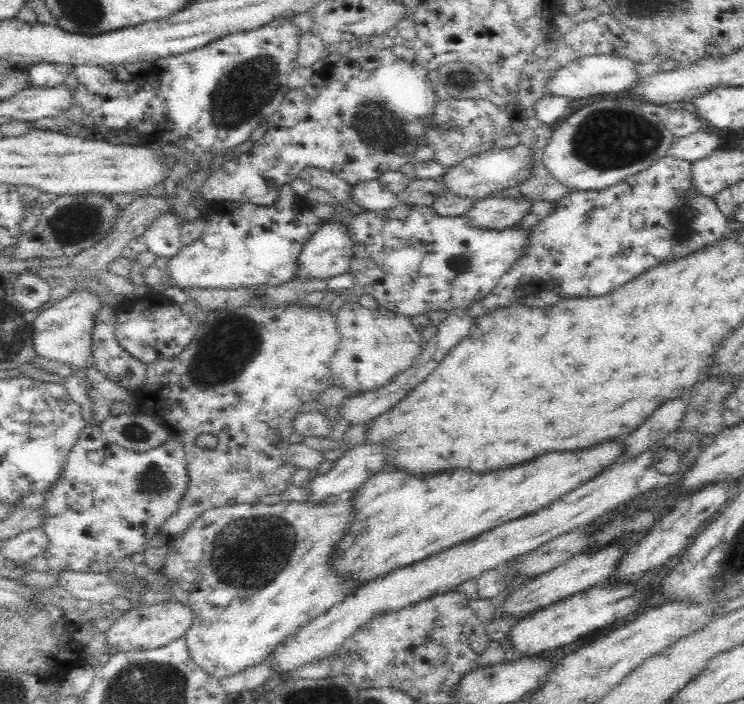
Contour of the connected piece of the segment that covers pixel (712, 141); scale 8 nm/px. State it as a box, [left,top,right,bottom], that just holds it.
[668,128,724,162]

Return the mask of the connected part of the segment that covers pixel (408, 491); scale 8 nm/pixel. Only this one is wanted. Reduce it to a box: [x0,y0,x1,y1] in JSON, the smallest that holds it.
[332,440,624,586]

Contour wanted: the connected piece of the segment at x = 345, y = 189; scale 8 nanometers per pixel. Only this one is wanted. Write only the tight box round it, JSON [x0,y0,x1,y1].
[297,167,351,205]

